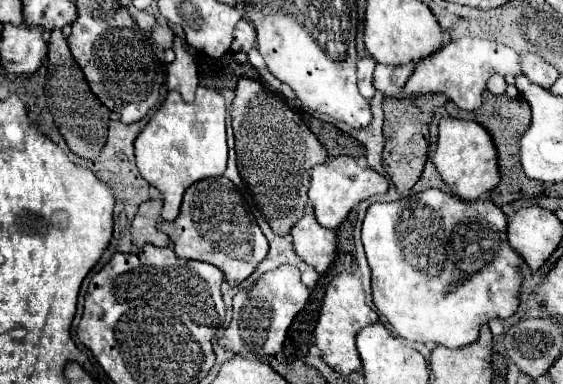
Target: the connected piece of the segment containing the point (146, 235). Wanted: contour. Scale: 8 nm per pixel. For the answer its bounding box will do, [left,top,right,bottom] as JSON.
[132,199,170,247]

